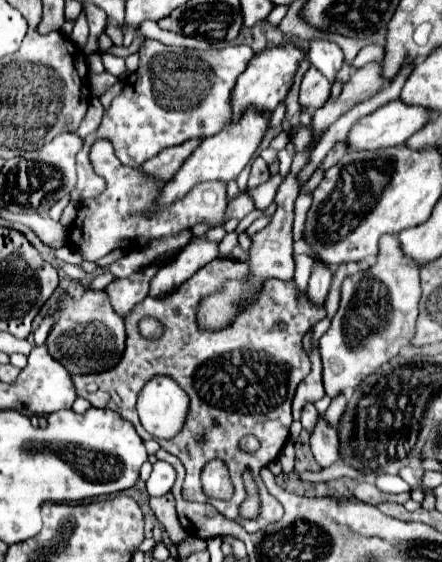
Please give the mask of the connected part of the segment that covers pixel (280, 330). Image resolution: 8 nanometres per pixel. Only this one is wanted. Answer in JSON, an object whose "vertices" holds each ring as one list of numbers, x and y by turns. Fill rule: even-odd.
{"vertices":[[215,258,207,266,203,266,193,278,189,278,179,290,171,292,163,298,145,298,125,318,127,328,127,348,119,364,103,374,87,374,73,376,77,394,91,402,95,408,109,408,121,414,121,418,129,420,137,434,143,440,151,440,153,436,145,432,139,422,135,402,149,378,155,374,171,374,175,382,189,396,189,414,185,426,181,428,181,462,185,466,185,482,183,482,183,498,193,502,211,502,223,516,239,522,247,532,257,532,271,522,277,522,283,516,281,504,267,492,259,478,259,470,269,462,277,460,283,444,289,436,291,418,291,402,301,380,311,372,311,362,303,350,303,336,327,316,325,306,317,306,309,302,307,292,301,292,295,280,267,280,263,292,257,302,251,304,245,312,237,316,237,320,217,332,203,332,195,324,195,312,199,302,211,292,221,288,221,282,231,278,245,278,249,274,247,262,231,260,231,258],[151,314,159,314,159,320,167,326,167,332,157,340,147,340,139,332,141,318],[247,434,259,440,259,450,245,452,239,442],[211,460,223,460,231,480,235,482,235,496,231,500,213,500,203,494,201,488,201,470],[243,470,251,470,253,480,261,498,261,512,257,518,243,518,239,514,239,506,245,500,243,486]]}

